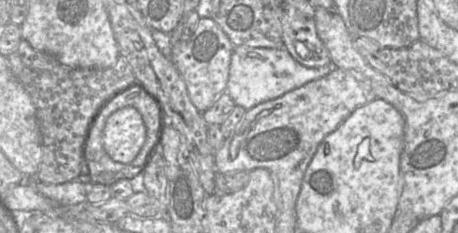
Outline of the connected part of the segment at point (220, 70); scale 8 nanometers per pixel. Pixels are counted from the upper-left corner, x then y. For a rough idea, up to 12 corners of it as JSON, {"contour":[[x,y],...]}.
{"contour":[[212,18],[170,59],[201,113],[226,91],[234,46]]}

